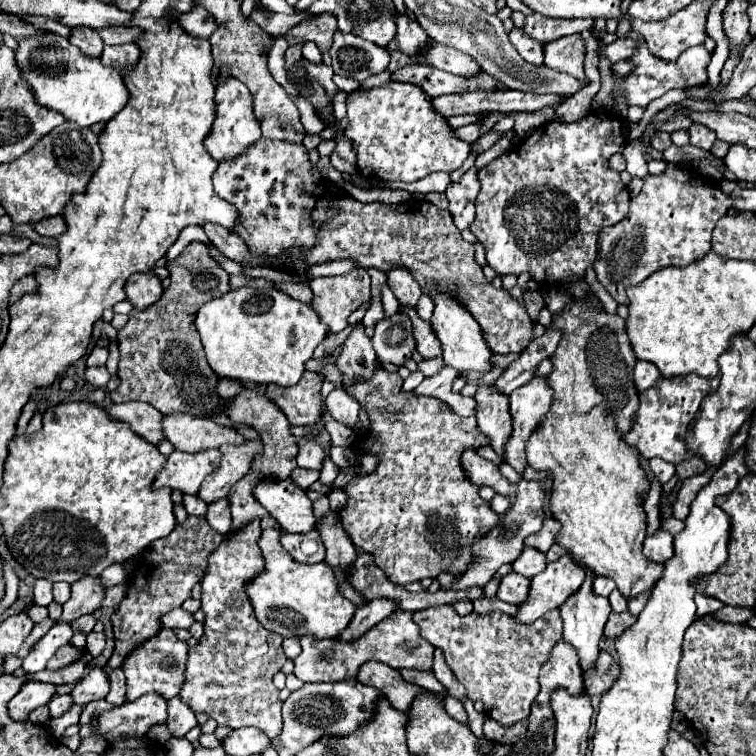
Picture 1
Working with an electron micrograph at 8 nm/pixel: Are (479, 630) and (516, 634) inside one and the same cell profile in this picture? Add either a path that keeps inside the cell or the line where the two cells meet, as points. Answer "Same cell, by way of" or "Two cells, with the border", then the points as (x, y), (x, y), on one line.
Same cell, by way of (508, 646)

